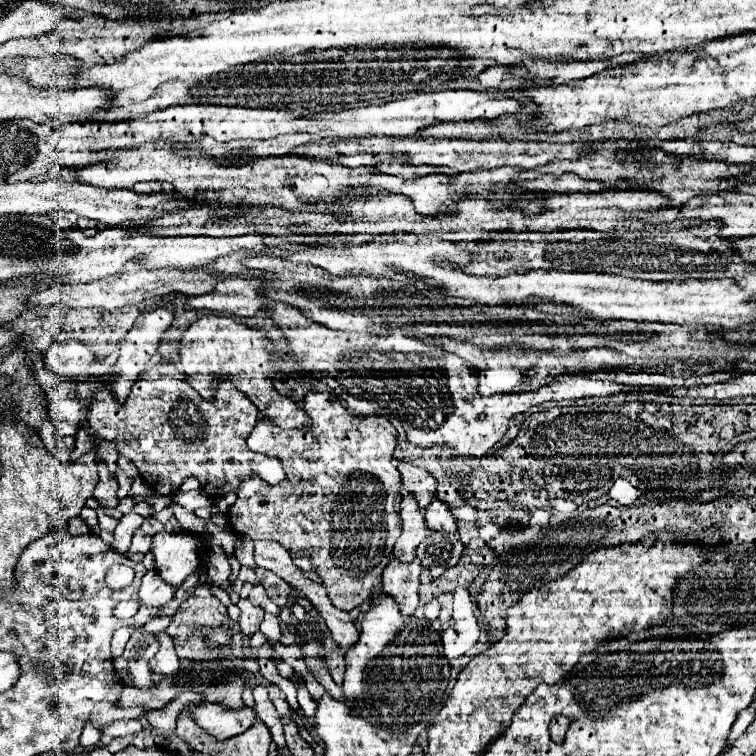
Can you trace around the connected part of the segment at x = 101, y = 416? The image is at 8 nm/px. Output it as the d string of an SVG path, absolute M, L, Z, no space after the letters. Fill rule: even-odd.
M175 377L137 381L125 405L119 405L103 389L87 413L89 427L95 437L115 441L117 451L137 465L139 475L157 495L173 495L187 477L197 477L201 489L209 497L235 491L243 477L251 473L263 477L271 485L283 481L285 471L279 461L253 453L247 447L245 441L259 421L259 411L247 397L241 397L231 381L221 381L217 385L215 401L201 399L187 381L183 381L183 387L179 395ZM189 405L197 409L183 409Z

